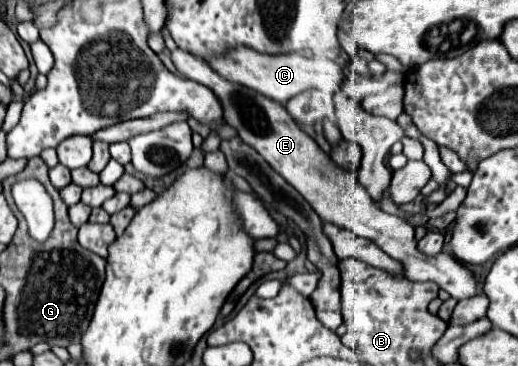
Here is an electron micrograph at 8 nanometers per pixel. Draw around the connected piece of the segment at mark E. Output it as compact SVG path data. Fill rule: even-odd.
M176 47L172 51L172 63L176 69L208 89L214 91L214 95L220 99L222 109L224 109L224 121L238 131L238 137L254 147L274 171L278 171L290 185L294 185L300 195L318 211L322 221L330 221L334 225L342 225L350 229L354 235L364 237L378 245L384 253L392 255L394 259L402 261L406 267L406 277L414 281L432 281L440 289L448 291L454 299L466 299L470 295L478 295L480 289L476 287L474 275L458 263L448 251L442 251L436 257L422 255L416 249L416 239L414 239L414 227L408 225L402 217L398 215L388 215L380 207L374 207L374 203L368 199L364 187L358 183L356 173L342 171L338 169L326 155L324 151L314 143L312 137L308 137L290 117L284 105L264 97L258 91L252 91L240 83L230 83L228 79L220 77L210 63L206 63L202 57L192 55L186 49Z

